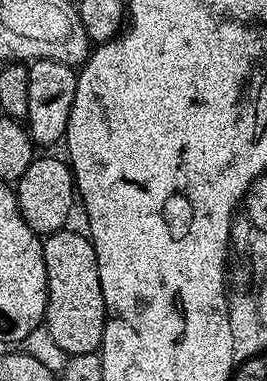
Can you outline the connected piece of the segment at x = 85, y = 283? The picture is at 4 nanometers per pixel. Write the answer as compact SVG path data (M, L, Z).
M65 226L42 240L48 279L48 305L44 311L44 324L48 337L60 347L61 353L74 357L99 349L104 337L105 315L94 246L83 231L71 232L70 229Z

